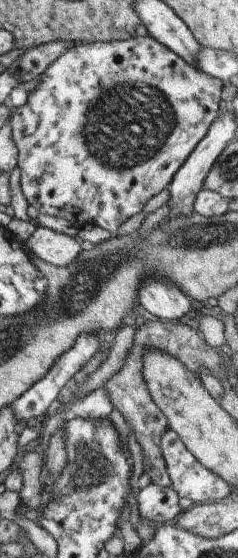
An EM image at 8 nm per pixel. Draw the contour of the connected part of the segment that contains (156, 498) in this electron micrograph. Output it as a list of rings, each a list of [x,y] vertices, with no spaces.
[[[153,483],[141,487],[136,497],[141,519],[163,524],[175,522],[182,509],[179,499],[173,488],[164,488]]]

